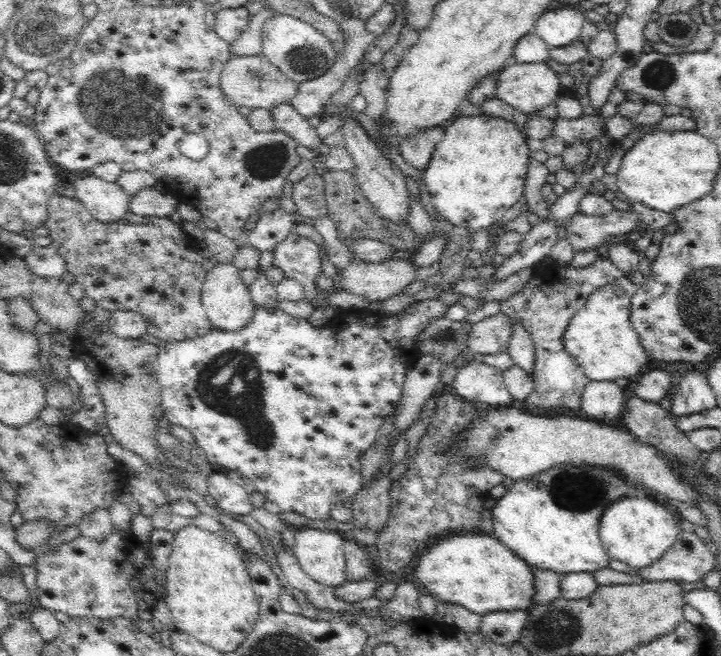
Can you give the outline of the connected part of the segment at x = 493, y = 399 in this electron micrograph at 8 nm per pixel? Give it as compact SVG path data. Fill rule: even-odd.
M470 361L458 367L449 390L464 401L506 407L513 402L501 372L484 362Z

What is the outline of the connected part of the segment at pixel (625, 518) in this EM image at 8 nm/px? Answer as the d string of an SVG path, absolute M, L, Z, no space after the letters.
M642 494L618 498L614 504L608 504L601 512L599 521L599 538L610 558L622 560L632 568L644 568L656 562L674 542L680 532L677 514L661 506Z

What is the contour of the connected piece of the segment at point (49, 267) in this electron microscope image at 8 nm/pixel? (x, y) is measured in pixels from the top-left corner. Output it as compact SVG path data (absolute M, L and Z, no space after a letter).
M52 245L47 247L34 246L22 256L28 268L42 278L59 278L66 272L64 259L56 252Z

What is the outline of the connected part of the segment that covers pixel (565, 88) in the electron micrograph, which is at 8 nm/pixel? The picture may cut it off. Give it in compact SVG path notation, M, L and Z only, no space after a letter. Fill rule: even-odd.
M588 53L585 58L575 64L559 64L550 59L546 61L546 64L558 75L560 81L559 94L580 100L580 98L587 96L588 82L600 70L603 61Z

